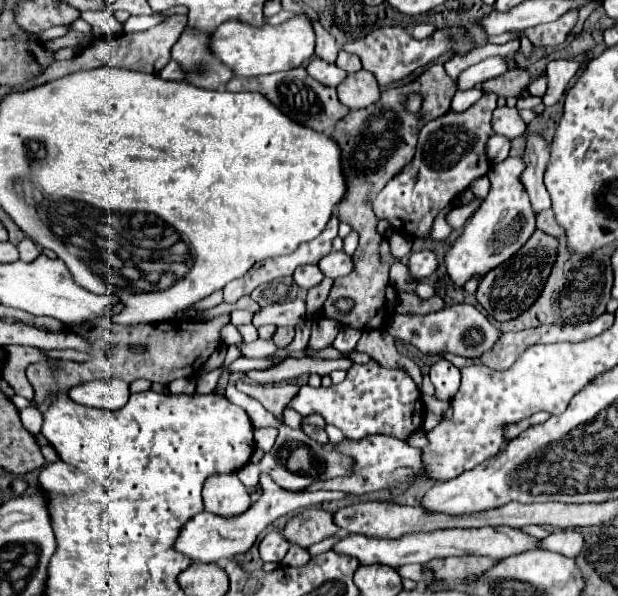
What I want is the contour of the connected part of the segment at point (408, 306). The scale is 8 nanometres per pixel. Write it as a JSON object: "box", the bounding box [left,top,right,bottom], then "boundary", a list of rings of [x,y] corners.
{"box":[397,293,445,313],"boundary":[[[399,293],[397,311],[399,313],[431,313],[445,307],[445,301],[439,295],[429,299],[419,299],[415,293]]]}

